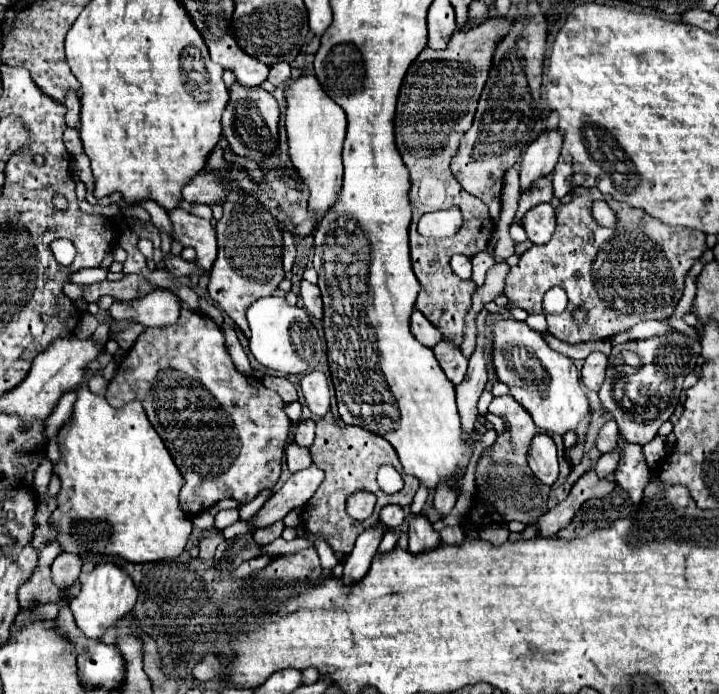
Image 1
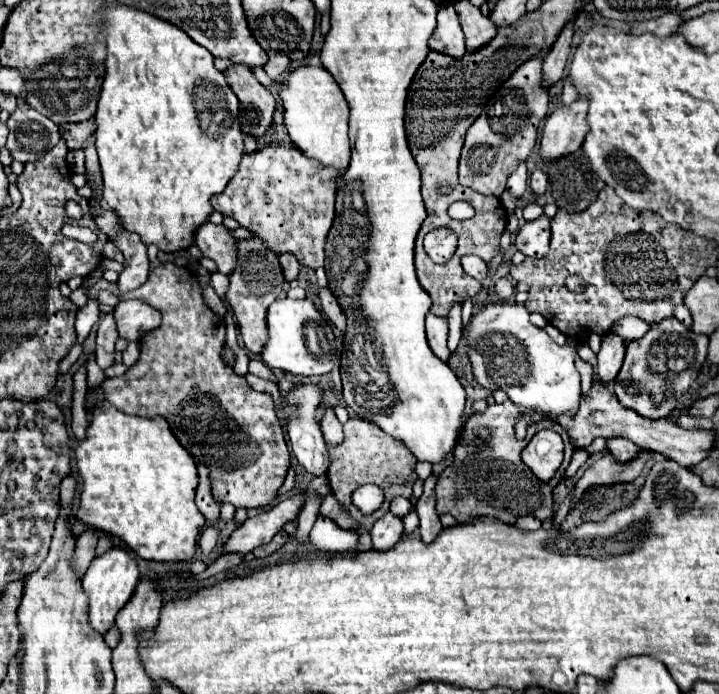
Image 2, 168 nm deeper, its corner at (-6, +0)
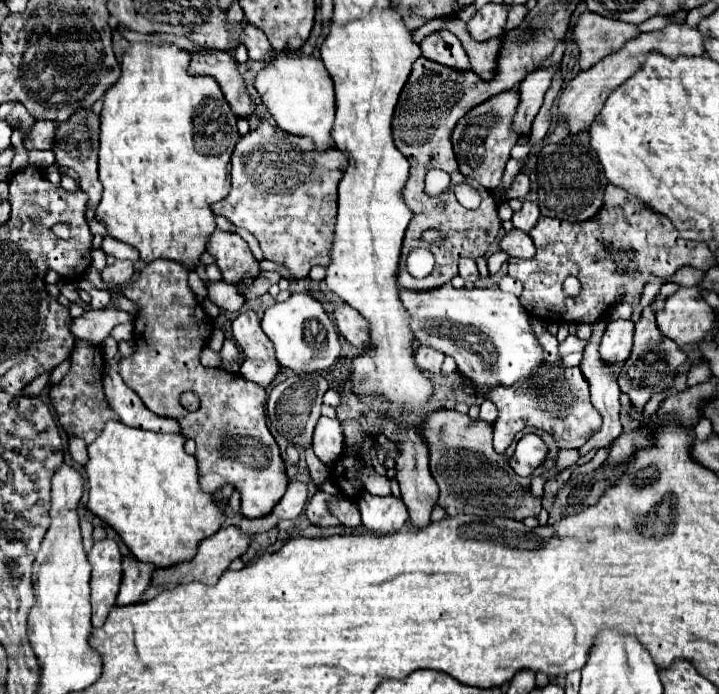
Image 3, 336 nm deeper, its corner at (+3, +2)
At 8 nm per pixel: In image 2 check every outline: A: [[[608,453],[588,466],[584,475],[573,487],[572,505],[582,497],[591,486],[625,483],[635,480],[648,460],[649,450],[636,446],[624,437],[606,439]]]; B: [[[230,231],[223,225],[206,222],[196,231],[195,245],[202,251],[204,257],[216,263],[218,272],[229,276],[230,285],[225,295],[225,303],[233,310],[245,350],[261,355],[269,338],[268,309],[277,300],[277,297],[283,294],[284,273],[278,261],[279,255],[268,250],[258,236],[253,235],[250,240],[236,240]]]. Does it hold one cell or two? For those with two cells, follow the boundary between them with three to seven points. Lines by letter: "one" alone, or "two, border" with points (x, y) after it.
A: two, border (640, 448), (634, 456), (622, 462), (608, 453)
B: two, border (239, 240), (237, 242), (236, 264), (229, 275)

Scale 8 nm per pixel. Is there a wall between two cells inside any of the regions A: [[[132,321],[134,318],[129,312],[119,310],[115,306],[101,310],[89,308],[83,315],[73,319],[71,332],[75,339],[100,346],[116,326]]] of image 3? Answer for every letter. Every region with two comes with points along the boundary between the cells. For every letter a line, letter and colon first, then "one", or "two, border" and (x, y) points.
A: one

